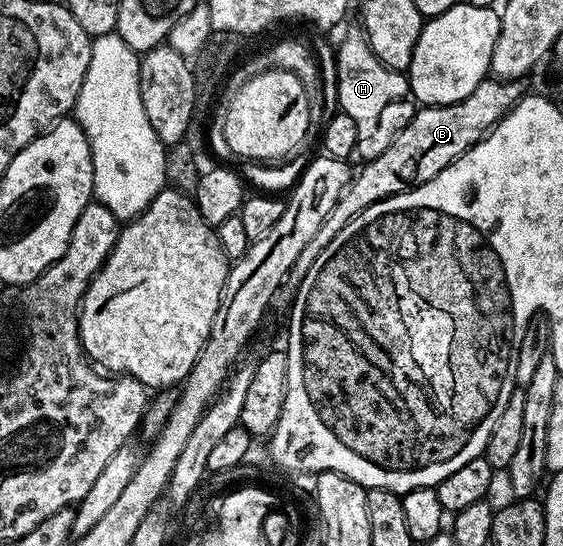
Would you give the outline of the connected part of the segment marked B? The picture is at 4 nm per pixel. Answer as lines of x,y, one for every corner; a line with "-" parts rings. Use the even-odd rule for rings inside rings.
486,79
479,83
479,87
475,87
475,91
471,91
467,99
450,105
427,105
418,108
411,123
407,123
407,127
403,127
403,131
395,135
391,147
387,147
383,155
365,161
362,169
358,173
356,170
355,176
341,190
335,207
331,209
331,215
323,219
323,227
319,227
319,231
315,231
315,236
311,238
311,243
307,243
303,251
299,251
299,259
295,259
291,271
285,277
284,292
289,292
289,295
296,294
307,271
311,271
311,263
315,263
317,256
323,252
323,247
327,247
327,243
331,243
331,239
335,239
335,235
339,235
339,231
343,231
343,227
351,223
351,219
355,219
364,209
385,197
406,193
408,189
435,179
439,171
443,171
476,141
488,135
521,100
521,85
520,80

